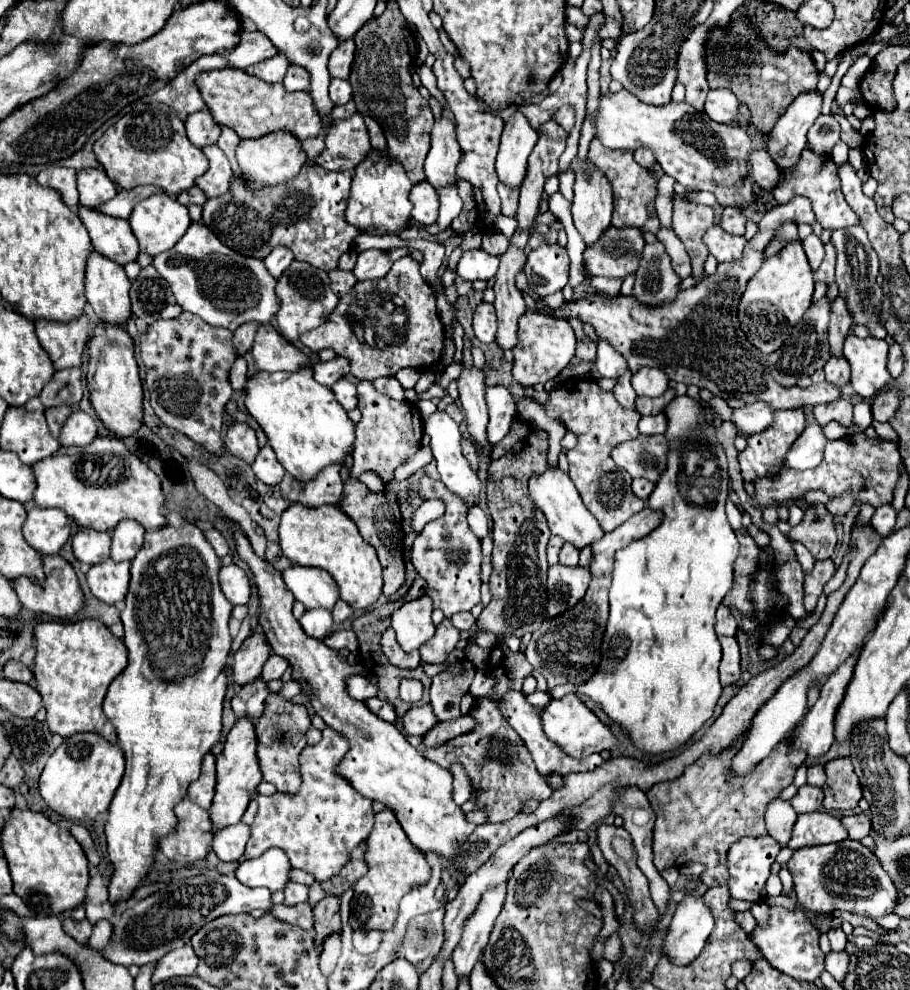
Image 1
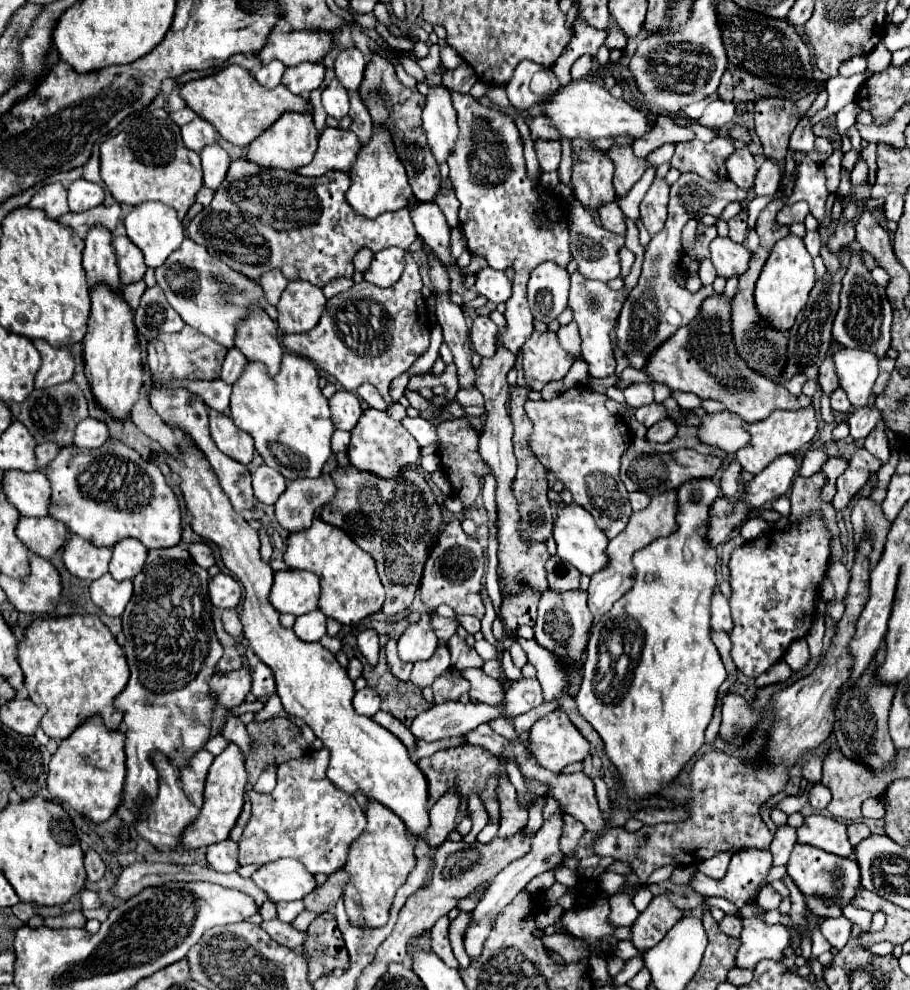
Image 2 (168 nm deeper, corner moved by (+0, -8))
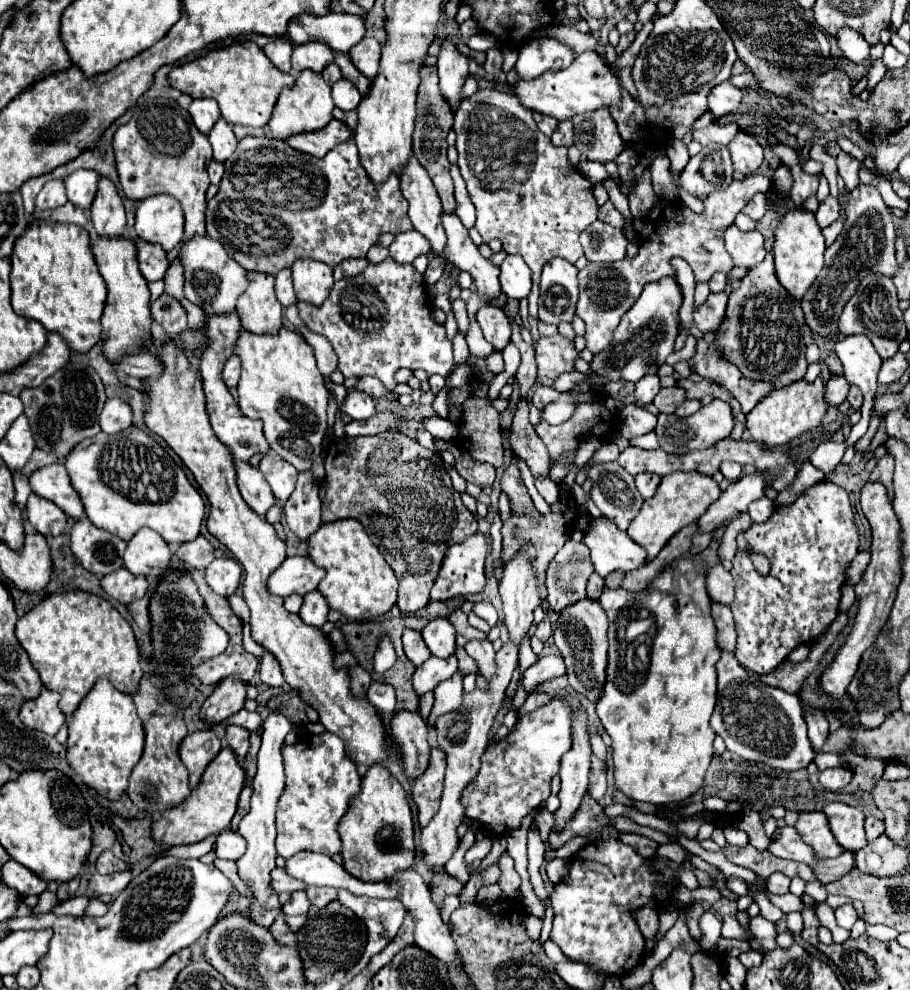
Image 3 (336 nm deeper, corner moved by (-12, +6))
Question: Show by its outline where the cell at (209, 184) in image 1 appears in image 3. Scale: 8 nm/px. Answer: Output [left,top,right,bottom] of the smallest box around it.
[207,119,237,161]

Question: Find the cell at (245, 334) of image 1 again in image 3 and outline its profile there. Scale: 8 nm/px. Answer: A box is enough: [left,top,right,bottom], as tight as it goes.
[223,357,239,389]

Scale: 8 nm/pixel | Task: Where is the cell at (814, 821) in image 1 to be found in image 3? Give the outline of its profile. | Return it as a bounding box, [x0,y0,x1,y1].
[823,803,867,851]

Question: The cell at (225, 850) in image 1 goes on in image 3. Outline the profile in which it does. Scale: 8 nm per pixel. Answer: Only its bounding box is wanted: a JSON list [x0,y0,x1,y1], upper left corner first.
[215,829,245,861]

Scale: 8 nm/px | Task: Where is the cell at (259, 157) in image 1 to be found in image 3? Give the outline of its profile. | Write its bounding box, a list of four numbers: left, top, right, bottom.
[269,69,335,139]

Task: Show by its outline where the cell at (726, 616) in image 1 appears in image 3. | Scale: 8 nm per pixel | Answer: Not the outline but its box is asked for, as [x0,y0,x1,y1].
[705,565,733,605]

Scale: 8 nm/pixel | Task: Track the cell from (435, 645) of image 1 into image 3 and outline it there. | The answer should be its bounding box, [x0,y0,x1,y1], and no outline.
[413,655,457,695]

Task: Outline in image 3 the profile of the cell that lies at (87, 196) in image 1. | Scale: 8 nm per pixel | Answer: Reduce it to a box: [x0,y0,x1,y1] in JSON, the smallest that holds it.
[65,169,99,209]

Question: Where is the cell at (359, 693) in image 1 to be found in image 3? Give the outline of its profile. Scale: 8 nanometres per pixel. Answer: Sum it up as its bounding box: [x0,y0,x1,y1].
[367,683,395,713]

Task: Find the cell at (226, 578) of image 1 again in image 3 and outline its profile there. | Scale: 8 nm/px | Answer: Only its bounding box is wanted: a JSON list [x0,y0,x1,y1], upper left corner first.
[205,557,241,597]

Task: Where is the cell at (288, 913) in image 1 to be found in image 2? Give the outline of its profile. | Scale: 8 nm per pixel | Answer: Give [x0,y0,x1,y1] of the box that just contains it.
[261,919,307,947]

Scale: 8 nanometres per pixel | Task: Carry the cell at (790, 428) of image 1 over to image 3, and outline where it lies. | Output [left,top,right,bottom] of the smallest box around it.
[747,377,827,447]

